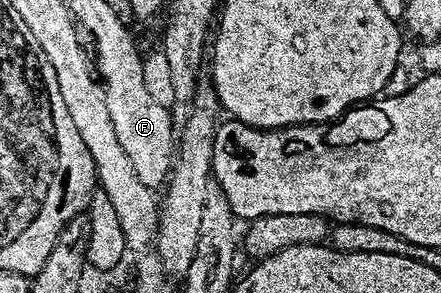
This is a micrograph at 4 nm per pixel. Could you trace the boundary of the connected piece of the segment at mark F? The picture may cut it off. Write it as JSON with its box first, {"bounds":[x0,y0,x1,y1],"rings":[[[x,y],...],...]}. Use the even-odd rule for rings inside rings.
{"bounds":[103,50,173,189],"rings":[[[104,50],[103,79],[105,84],[105,98],[109,117],[113,121],[113,133],[117,133],[117,141],[121,141],[121,149],[133,161],[133,169],[137,177],[149,188],[155,189],[168,178],[169,170],[173,165],[173,128],[170,112],[164,104],[153,101],[147,90],[143,88],[142,62],[132,63],[122,60],[118,51]]]}

